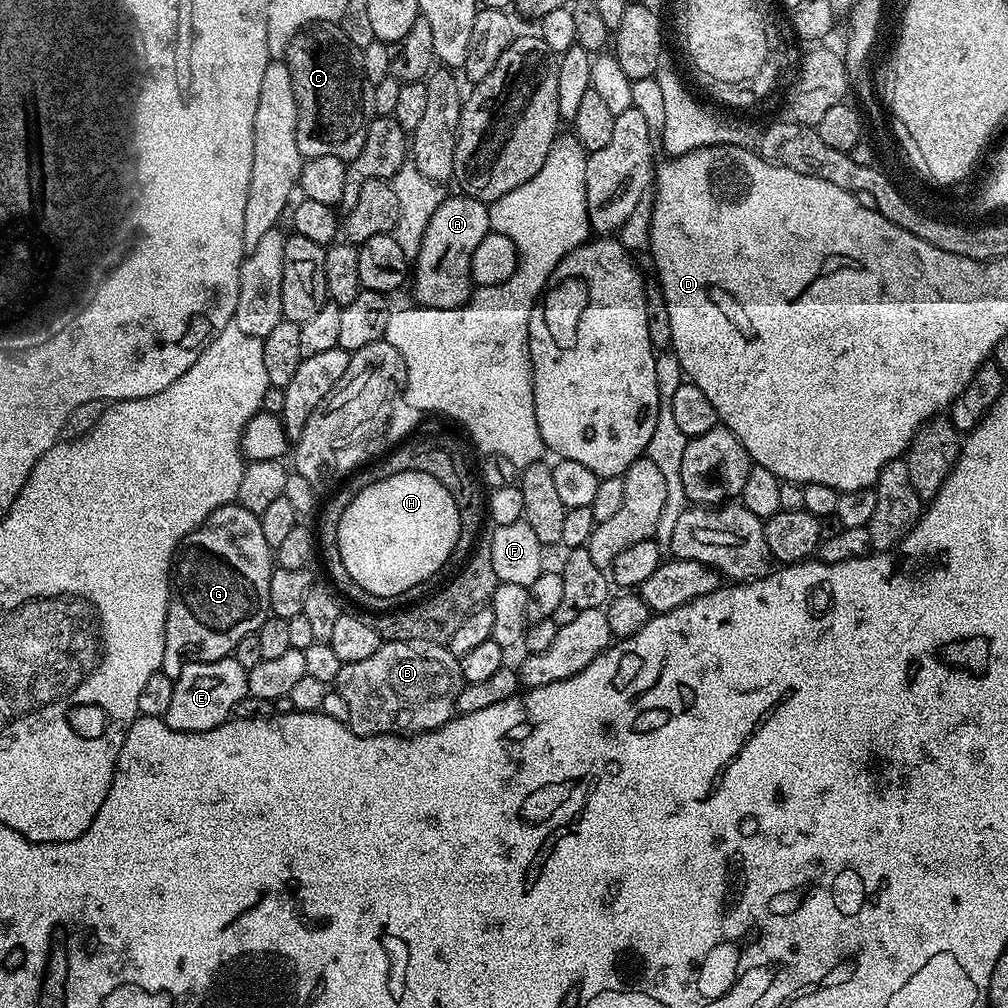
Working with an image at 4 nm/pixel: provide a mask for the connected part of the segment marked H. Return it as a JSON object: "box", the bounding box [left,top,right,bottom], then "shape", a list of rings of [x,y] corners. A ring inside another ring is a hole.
{"box":[336,474,461,598],"shape":[[[394,474],[366,486],[366,490],[359,492],[354,502],[346,506],[336,527],[336,541],[342,554],[342,566],[346,566],[346,574],[350,574],[350,578],[354,578],[362,590],[375,596],[395,598],[418,587],[423,580],[430,579],[444,563],[452,560],[452,552],[460,541],[461,509],[450,490],[446,490],[438,478],[430,478],[430,474]]]}

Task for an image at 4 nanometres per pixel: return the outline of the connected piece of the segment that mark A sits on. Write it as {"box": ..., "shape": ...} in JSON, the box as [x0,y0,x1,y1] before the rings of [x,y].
{"box":[410,194,488,310],"shape":[[[463,194],[449,195],[434,210],[418,254],[414,258],[414,271],[410,276],[410,288],[416,295],[415,303],[422,308],[450,310],[462,306],[474,291],[470,275],[470,257],[478,242],[486,238],[488,227],[488,204]]]}

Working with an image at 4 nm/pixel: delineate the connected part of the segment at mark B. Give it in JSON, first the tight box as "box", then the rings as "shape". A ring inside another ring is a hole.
{"box":[334,640,465,736],"shape":[[[386,640],[378,650],[362,662],[341,664],[334,690],[342,694],[350,709],[347,725],[359,736],[414,736],[421,732],[433,732],[457,715],[456,699],[465,685],[460,669],[460,657],[450,654],[443,644],[421,640]]]}

